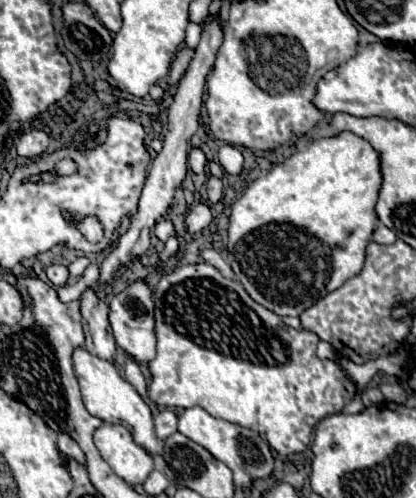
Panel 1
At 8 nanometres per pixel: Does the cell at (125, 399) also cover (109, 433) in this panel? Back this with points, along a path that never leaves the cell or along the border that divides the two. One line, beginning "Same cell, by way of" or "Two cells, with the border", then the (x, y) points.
Two cells, with the border (104, 423), (125, 426), (127, 430), (131, 431), (135, 442), (138, 442), (149, 454), (154, 456)

